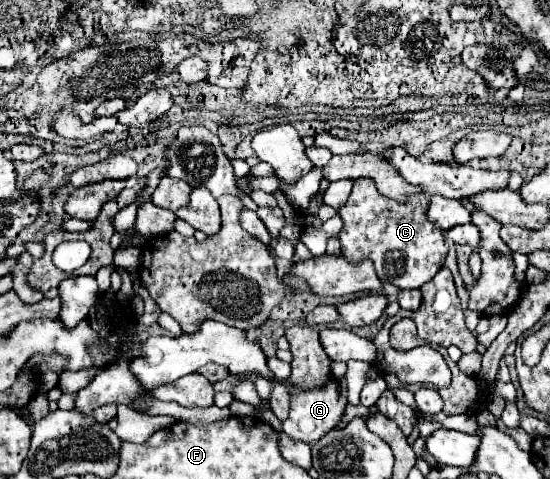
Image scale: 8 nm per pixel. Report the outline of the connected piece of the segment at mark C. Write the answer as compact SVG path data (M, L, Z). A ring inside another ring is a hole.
M367 177L353 181L353 191L339 209L343 219L343 229L339 231L341 253L353 263L361 257L371 259L381 281L393 283L399 289L419 289L437 275L447 255L443 231L425 217L427 205L429 201L421 193L399 203L381 195Z

